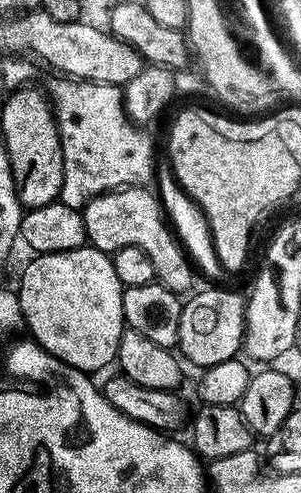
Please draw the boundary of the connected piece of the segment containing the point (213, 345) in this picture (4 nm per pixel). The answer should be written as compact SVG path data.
M202 289L196 293L189 298L191 301L186 306L178 309L177 352L187 362L190 360L192 364L199 365L199 370L205 371L239 356L246 330L246 302L243 294L229 293L226 289Z

